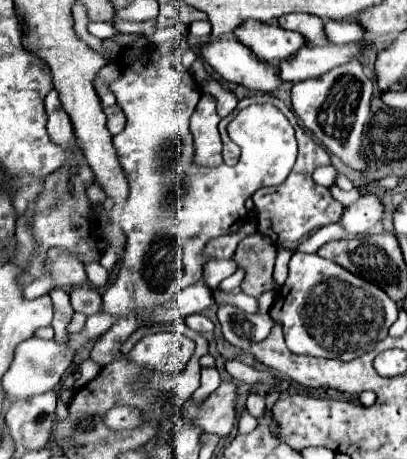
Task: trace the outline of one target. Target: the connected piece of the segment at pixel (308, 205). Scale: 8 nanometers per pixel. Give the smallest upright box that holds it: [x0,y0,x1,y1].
[252,94,342,244]

